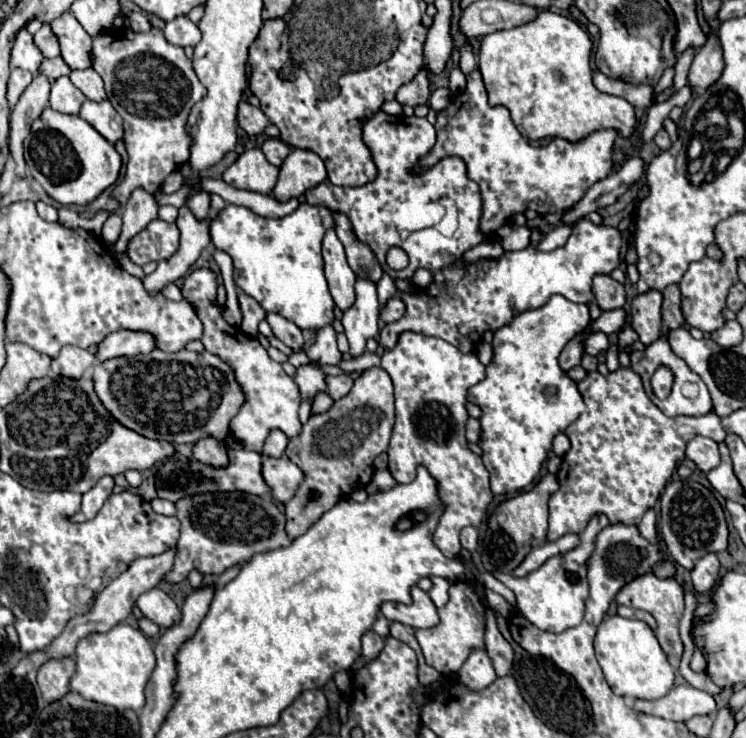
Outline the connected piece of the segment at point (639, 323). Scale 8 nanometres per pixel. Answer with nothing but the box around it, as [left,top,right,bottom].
[632,291,662,347]

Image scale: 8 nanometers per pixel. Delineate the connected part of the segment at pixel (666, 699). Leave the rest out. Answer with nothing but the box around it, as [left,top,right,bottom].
[634,685,716,721]

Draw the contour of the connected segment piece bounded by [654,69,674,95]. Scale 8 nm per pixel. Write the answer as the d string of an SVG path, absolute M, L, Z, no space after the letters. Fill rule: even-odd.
M666 69L666 71L664 71L664 75L660 77L660 81L654 85L654 93L656 93L656 95L660 95L662 91L670 89L670 87L672 87L672 77L674 77L674 69Z

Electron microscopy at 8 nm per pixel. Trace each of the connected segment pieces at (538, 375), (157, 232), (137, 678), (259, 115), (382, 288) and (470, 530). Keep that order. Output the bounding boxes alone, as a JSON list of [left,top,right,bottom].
[[468,295,590,495],[126,219,180,265],[70,623,156,709],[238,101,268,135],[378,275,400,309],[460,527,478,551]]

